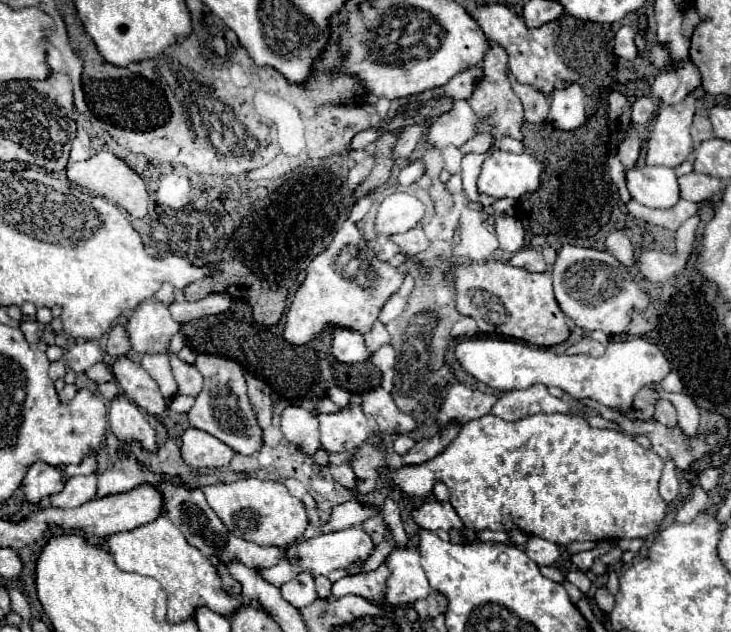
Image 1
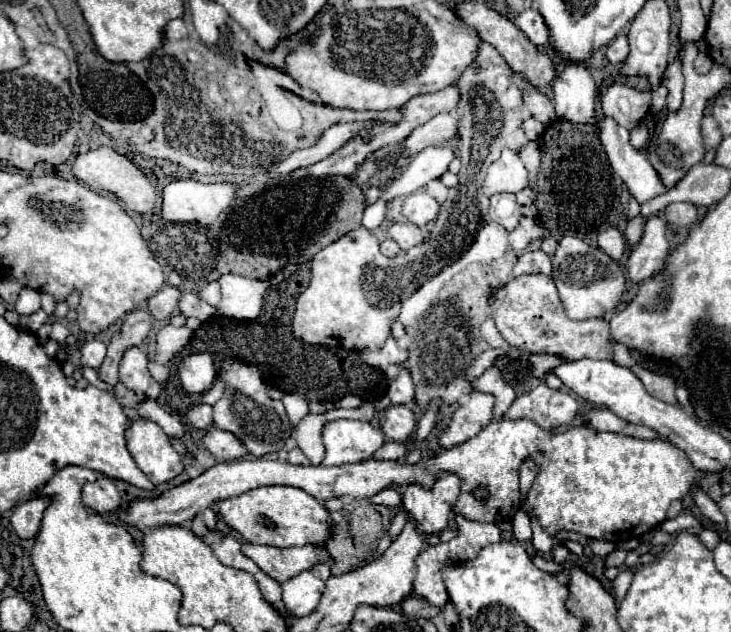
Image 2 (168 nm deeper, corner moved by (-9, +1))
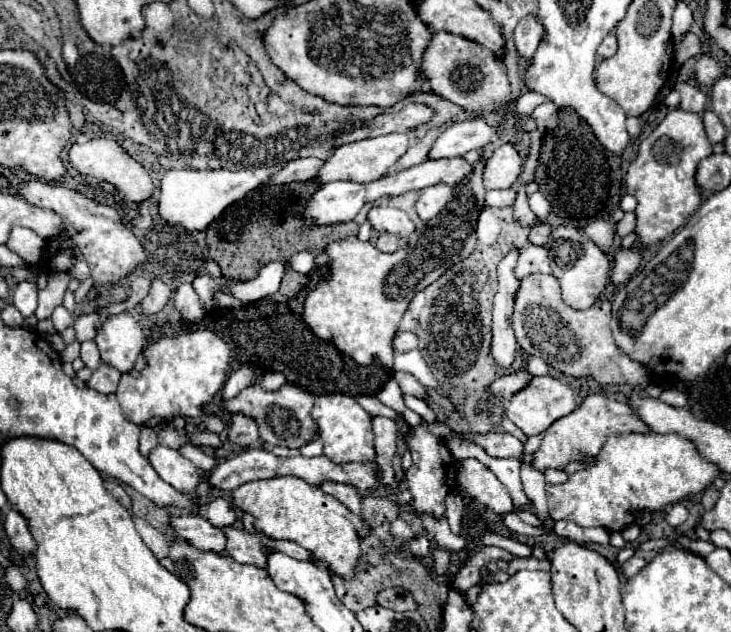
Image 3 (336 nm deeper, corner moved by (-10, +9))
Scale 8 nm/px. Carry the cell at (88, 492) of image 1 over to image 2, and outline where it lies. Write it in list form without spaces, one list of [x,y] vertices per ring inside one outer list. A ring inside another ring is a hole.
[[[101,474],[95,482],[87,482],[87,484],[83,486],[83,504],[85,504],[87,508],[95,510],[95,512],[115,512],[115,510],[121,506],[121,496],[119,496],[119,492],[117,492],[113,480]]]

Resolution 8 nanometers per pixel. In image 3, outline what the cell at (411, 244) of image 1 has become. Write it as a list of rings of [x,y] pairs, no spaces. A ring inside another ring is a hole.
[[[374,204],[370,208],[368,222],[372,224],[374,230],[388,232],[394,236],[410,236],[410,232],[414,232],[414,222],[406,212],[384,204]]]

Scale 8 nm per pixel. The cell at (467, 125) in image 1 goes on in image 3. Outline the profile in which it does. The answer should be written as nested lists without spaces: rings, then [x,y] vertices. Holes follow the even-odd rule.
[[[386,134],[386,136],[366,138],[366,140],[352,142],[352,144],[342,144],[340,148],[336,148],[332,158],[328,158],[326,164],[320,166],[320,170],[316,172],[312,180],[320,184],[326,184],[332,180],[350,180],[350,182],[360,182],[360,184],[378,180],[406,152],[406,146],[408,146],[406,134]]]

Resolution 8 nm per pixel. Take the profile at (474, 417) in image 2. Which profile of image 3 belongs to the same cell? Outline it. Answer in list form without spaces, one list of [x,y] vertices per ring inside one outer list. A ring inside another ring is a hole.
[[[518,370],[518,372],[512,372],[512,374],[506,374],[506,376],[502,376],[502,378],[496,378],[490,386],[488,386],[488,390],[494,394],[494,396],[498,396],[500,400],[510,400],[516,392],[520,392],[528,382],[530,382],[530,374],[526,372],[526,370]]]

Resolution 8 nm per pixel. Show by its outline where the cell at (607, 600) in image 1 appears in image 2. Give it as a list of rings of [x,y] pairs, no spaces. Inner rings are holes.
[[[623,570],[623,572],[613,580],[613,594],[615,594],[615,600],[617,600],[617,602],[621,602],[621,600],[625,598],[625,594],[627,594],[627,590],[629,590],[629,586],[631,586],[631,578],[633,578],[633,574],[631,574],[629,570]]]

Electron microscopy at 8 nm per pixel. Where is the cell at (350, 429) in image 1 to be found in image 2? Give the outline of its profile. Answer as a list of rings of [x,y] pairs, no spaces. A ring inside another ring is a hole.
[[[335,420],[323,428],[325,466],[363,462],[385,442],[379,428],[361,420]]]

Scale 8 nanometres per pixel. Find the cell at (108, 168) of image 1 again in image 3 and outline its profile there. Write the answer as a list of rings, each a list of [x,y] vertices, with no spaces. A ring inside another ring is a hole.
[[[94,138],[90,142],[84,142],[84,144],[72,144],[70,152],[70,164],[84,176],[92,176],[96,180],[102,180],[102,182],[108,182],[112,186],[116,186],[116,190],[120,190],[130,202],[144,202],[152,196],[154,192],[154,184],[152,184],[152,178],[148,174],[148,170],[138,164],[118,142],[114,140],[108,140],[108,138]]]

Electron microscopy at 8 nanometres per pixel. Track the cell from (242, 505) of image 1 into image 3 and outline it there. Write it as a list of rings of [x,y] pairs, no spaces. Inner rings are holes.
[[[280,476],[242,484],[232,492],[232,500],[242,512],[254,516],[254,528],[262,530],[268,538],[292,540],[310,552],[310,562],[324,562],[330,572],[344,580],[354,578],[356,564],[362,556],[360,536],[346,516],[348,508],[334,496],[324,494],[318,486],[308,484],[302,478]]]

